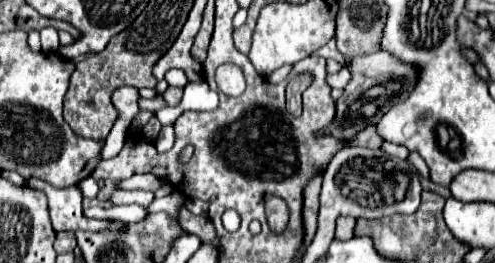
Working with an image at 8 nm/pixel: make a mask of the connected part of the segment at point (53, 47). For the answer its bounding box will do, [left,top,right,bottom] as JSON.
[41,27,59,51]

